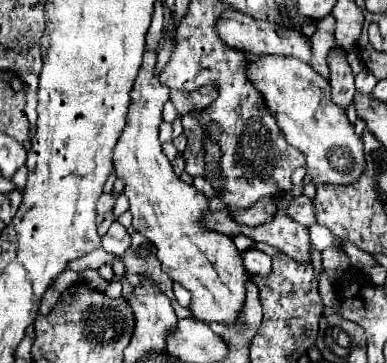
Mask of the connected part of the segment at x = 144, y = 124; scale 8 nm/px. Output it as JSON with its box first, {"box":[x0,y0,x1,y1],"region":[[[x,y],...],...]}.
{"box":[113,51,249,327],"region":[[[147,51],[131,91],[125,129],[113,149],[115,175],[125,183],[123,195],[127,195],[131,203],[129,211],[133,213],[135,231],[153,241],[163,271],[193,295],[189,305],[193,317],[205,323],[215,321],[231,327],[243,307],[245,281],[249,275],[231,237],[199,225],[203,213],[209,209],[207,197],[193,185],[183,183],[161,151],[159,125],[163,123],[163,105],[169,101],[169,87],[159,81],[155,63],[157,51]]]}

